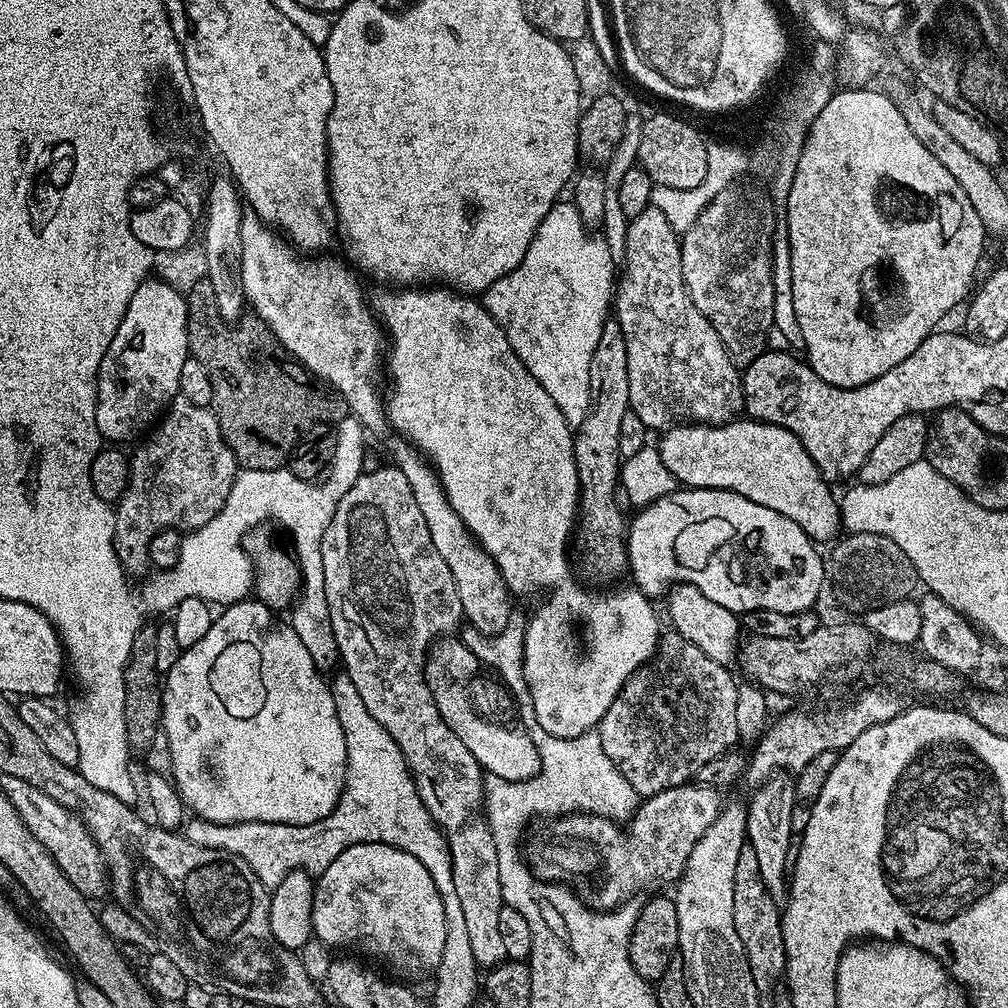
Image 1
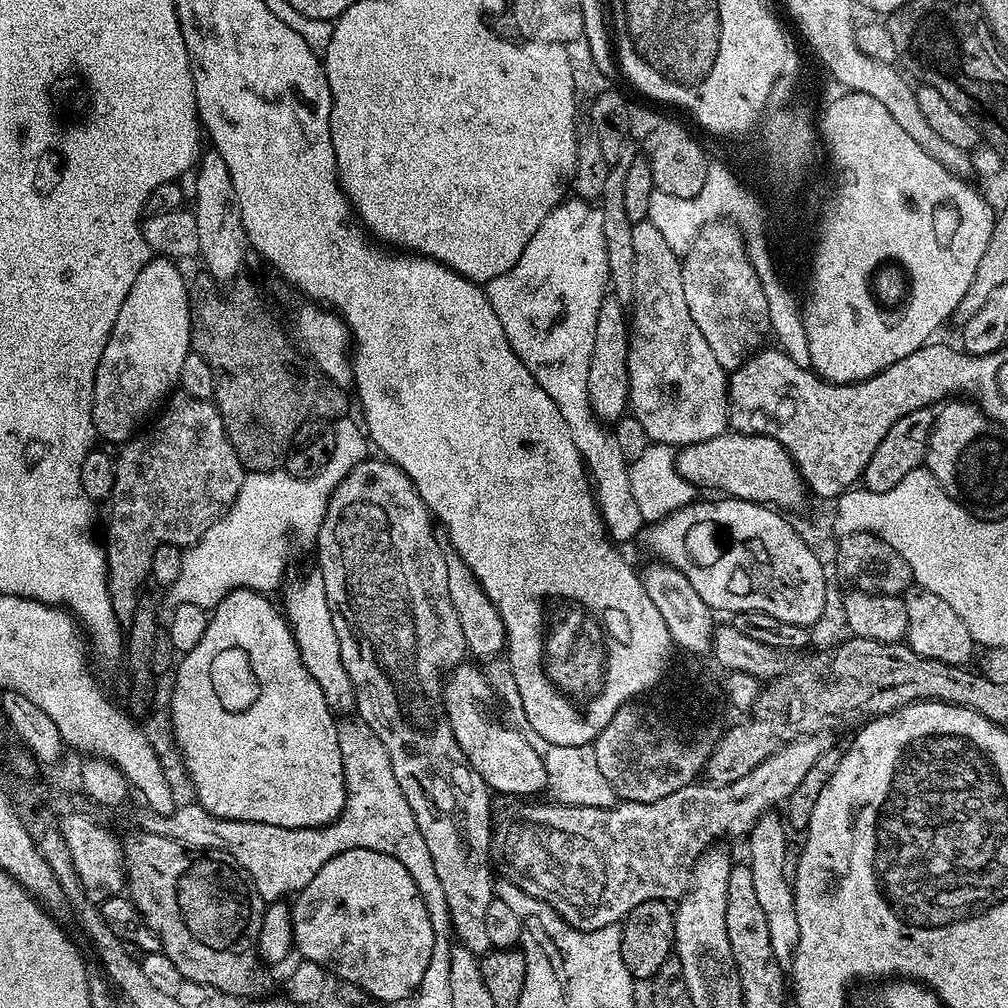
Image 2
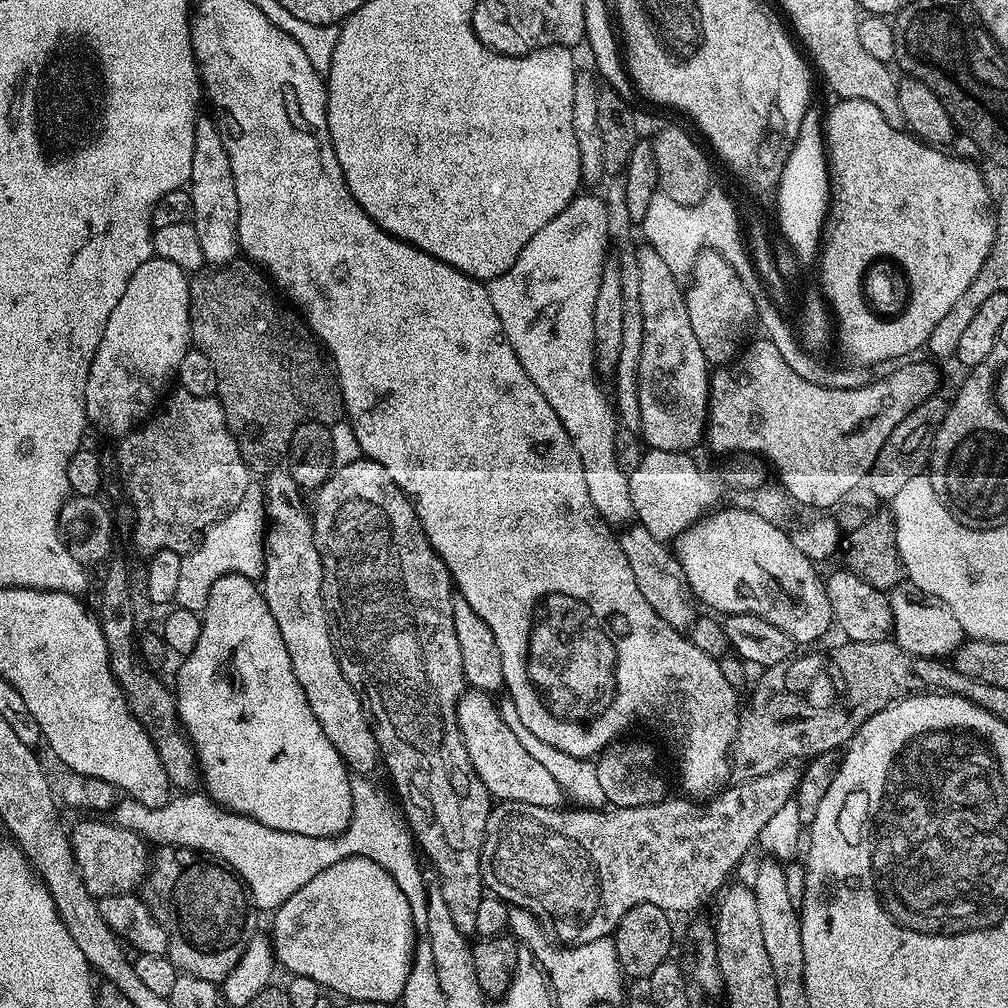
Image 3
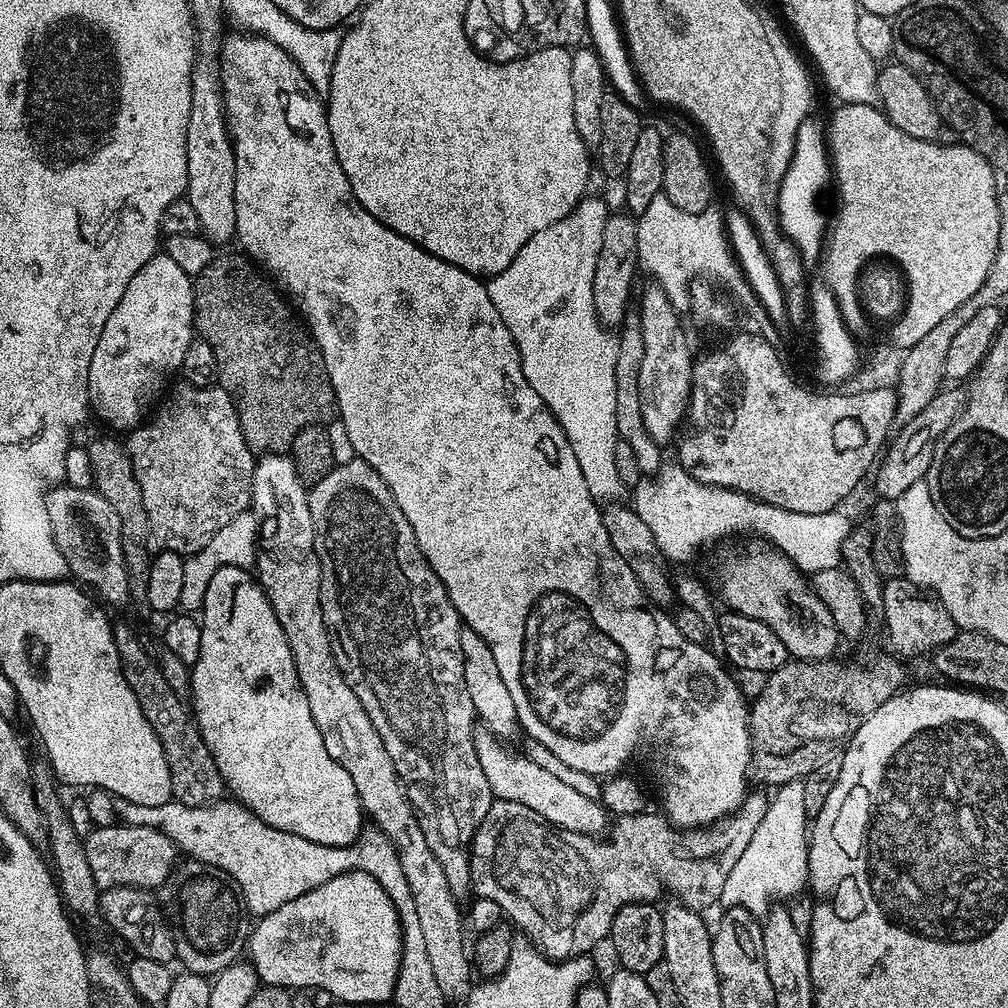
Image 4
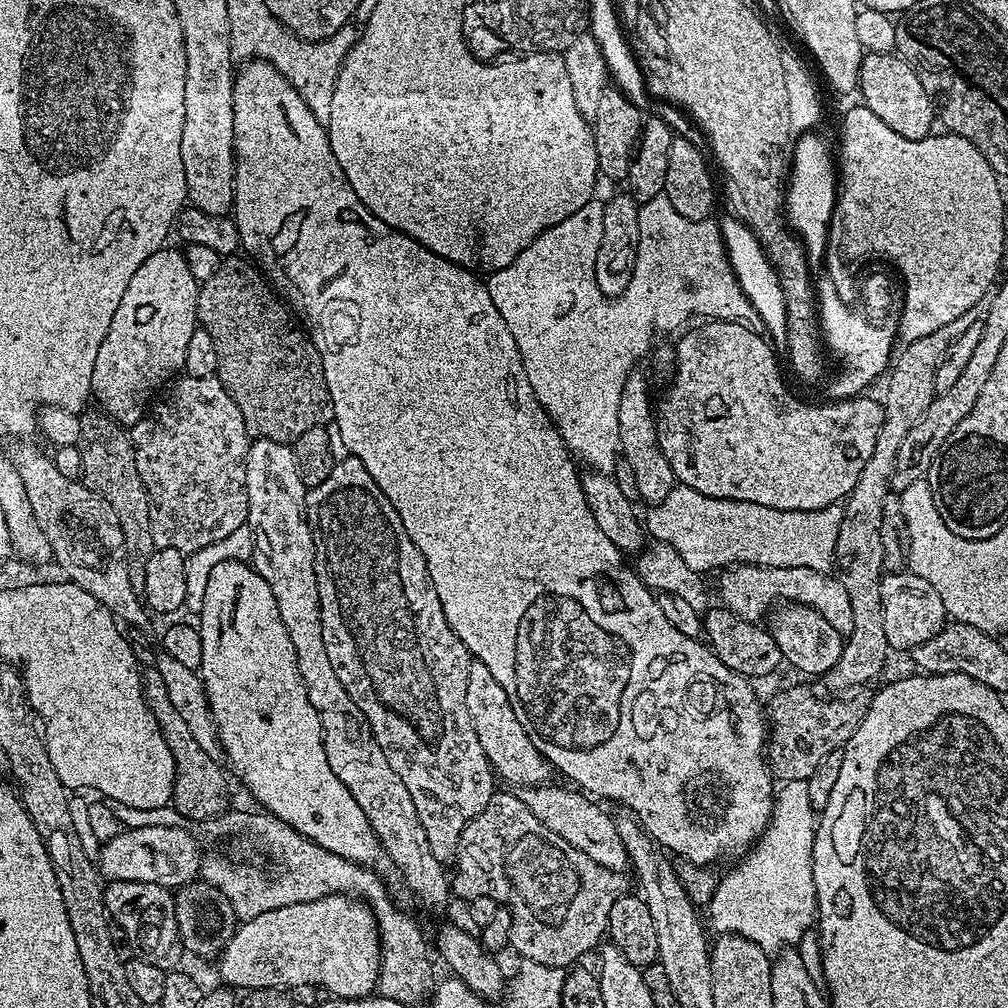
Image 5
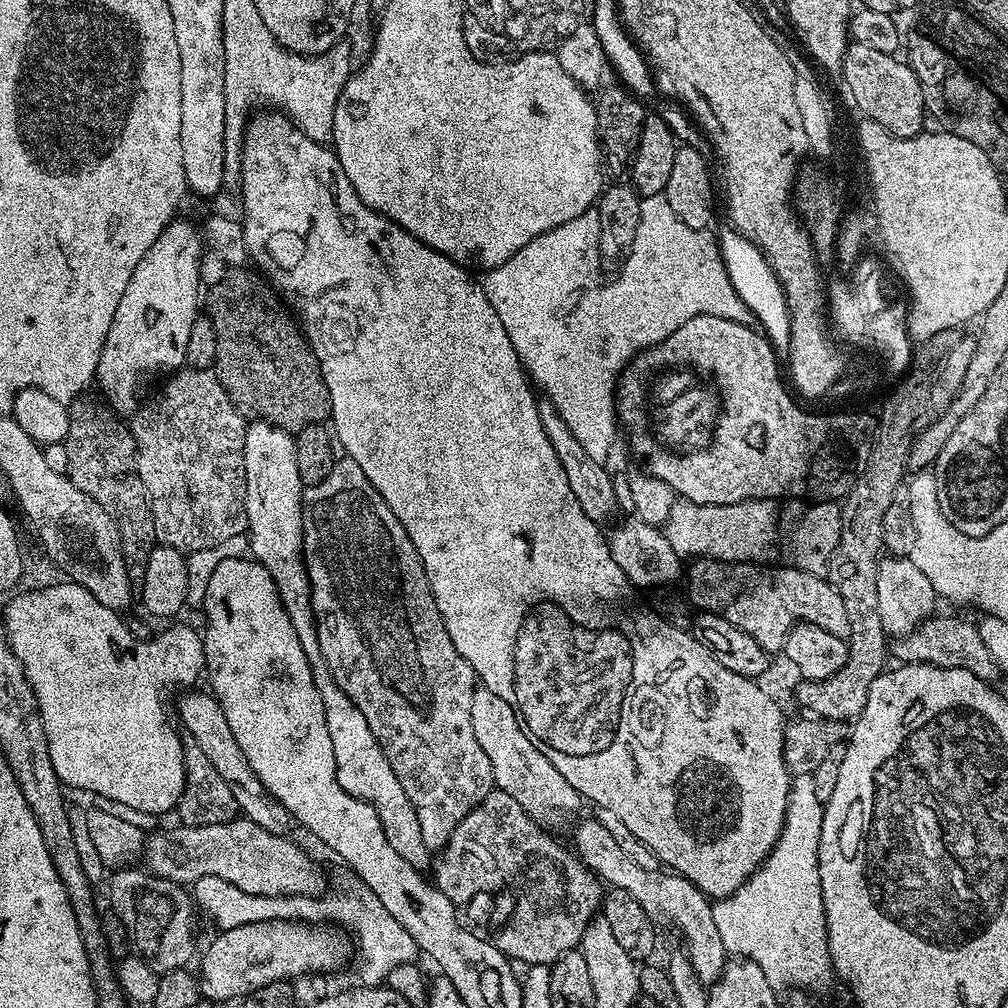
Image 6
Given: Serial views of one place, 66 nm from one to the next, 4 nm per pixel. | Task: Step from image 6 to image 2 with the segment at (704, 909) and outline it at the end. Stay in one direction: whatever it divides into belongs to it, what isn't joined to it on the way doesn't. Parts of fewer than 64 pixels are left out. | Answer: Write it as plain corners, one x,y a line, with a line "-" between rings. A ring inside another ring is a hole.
461,662
447,673
444,681
444,709
446,710
446,718
450,722
450,730
454,730
454,738
458,738
458,746
462,750
462,754
466,754
468,764
474,766
474,770
478,770
478,774
488,784
489,789
493,793
501,792
504,796
528,796
524,798
532,798
535,792
544,792
548,786
548,775
546,774
546,766
542,762
542,758
538,754
538,750
534,750
534,746
530,746
527,735
516,728
507,728
504,724
499,724
492,717
492,688
488,685
488,680
475,668
475,663

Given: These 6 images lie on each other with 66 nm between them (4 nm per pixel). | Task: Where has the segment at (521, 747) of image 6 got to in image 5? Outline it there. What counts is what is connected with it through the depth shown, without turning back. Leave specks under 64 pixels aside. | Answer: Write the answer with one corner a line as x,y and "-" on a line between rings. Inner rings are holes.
473,659
470,666
470,678
466,678
466,710
470,710
474,734
478,734
478,742
482,742
482,750
499,779
501,776
502,779
516,784
512,786
544,786
553,779
552,765
536,749
534,742
530,742
526,730
522,730
518,714
514,714
514,706
510,706
510,698
506,698
506,690
498,686
489,667
477,659

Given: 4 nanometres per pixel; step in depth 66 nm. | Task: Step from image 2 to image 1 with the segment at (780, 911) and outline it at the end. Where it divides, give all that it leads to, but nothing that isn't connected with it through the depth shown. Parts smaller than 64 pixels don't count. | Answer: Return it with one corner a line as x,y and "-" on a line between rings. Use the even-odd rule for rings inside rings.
777,774
765,780
753,792
756,793
753,794
752,801
747,801
746,804
747,843
758,858
758,870
762,873
762,882
766,882
766,890
773,899
780,902
785,899
790,883
790,853
794,848
790,818
796,805
796,785
791,775

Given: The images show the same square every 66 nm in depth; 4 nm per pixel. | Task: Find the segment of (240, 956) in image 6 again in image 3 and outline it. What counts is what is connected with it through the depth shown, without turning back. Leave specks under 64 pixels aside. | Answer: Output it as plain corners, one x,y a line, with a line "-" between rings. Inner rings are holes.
355,856
346,858
342,862
334,862
334,866
322,870
322,874
314,874
314,878
310,878
310,882
306,882
306,886
302,886
302,890
298,890
298,894
290,894
290,898
286,898
286,902
282,902
282,906
275,909
273,916
276,917
272,920
270,943
277,965
281,969
285,968
286,971
293,972
296,976
305,976
306,979
321,984
324,987
321,989
327,990
329,993
335,994
334,992
337,992
338,995
345,996
345,1001
365,1000
392,1006
395,1000
397,1003
403,997
406,978
414,963
412,951
416,948
416,924
412,921
412,908
414,908
413,901
408,900
406,894
402,894
398,882
394,882
392,875
386,870
382,870
382,866
378,866
370,858

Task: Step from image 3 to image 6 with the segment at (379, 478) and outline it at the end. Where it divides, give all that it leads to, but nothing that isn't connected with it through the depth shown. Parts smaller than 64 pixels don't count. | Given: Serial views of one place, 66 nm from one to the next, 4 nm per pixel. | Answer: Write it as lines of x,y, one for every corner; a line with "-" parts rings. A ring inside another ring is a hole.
347,458
337,459
336,465
330,470
330,474
326,478
322,478
322,482
307,485
304,490
302,518
304,519
304,565
308,567
308,581
312,587
312,612
316,615
316,633
318,634
318,646
322,650
322,658
326,662
326,666
330,670
334,682
338,682
338,686
351,698
354,702
354,706
358,706
358,710
362,710
362,718
366,718
366,722
370,726
374,738
382,746
382,750
386,754
386,758
390,762
394,774
398,774
398,782
402,782
402,790
406,790
406,798
410,798
410,802
416,808
418,827
422,830
422,842
426,842
426,846
429,850
439,850
444,847
444,843
448,841
450,834
452,834
458,826
458,822
462,822
462,818
466,818
466,814
470,814
470,810
477,808
486,798
486,794
490,794
494,791
492,771
490,770
490,758
486,758
485,752
482,751
482,746
478,746
478,738
474,738
474,725
470,723
470,702
474,698
478,687
476,671
472,669
470,662
466,662
466,658
462,658
462,654
458,654
458,650
454,650
454,642
450,642
450,634
442,622
442,614
438,614
438,606
434,602
434,594
430,590
430,582
426,578
426,570
418,558
418,550
414,550
414,542
410,542
410,534
406,534
402,522
398,522
398,518
394,518
394,510
390,510
390,506
386,506
382,494
378,494
378,490
374,490
370,478
366,478
366,474
362,474
362,466
358,466
358,462

